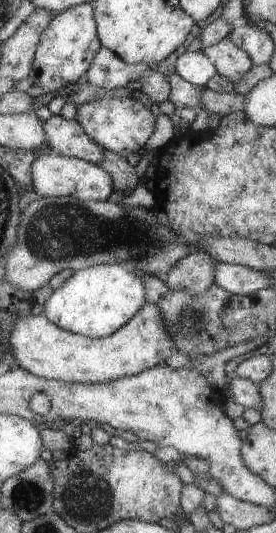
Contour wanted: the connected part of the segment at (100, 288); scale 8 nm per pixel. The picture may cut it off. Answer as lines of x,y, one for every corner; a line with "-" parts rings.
100,264
76,271
75,276
58,288
46,302
44,314
67,330
100,339
114,335
142,310
145,303
144,282
139,274
128,270
122,264

